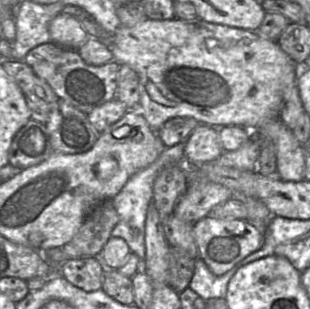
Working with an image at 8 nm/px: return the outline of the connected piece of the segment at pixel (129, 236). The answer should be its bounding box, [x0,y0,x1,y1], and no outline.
[111,141,185,260]

